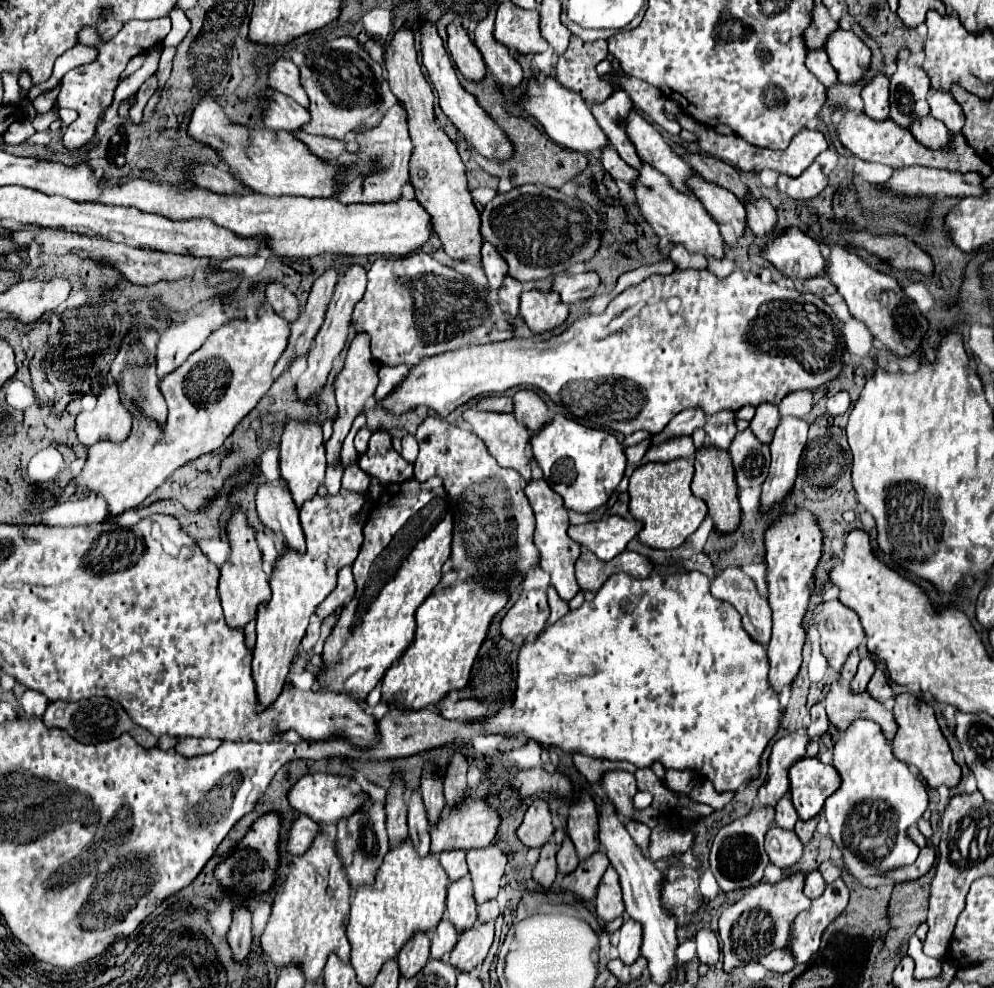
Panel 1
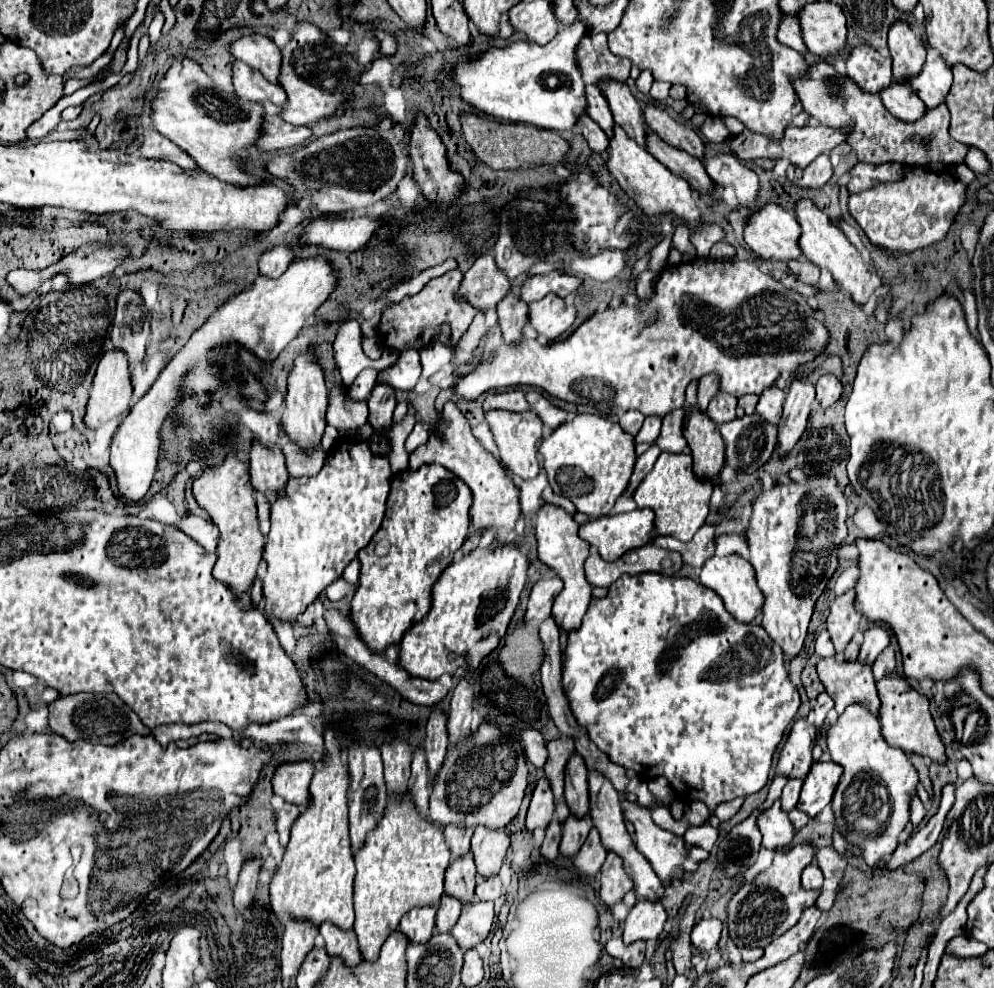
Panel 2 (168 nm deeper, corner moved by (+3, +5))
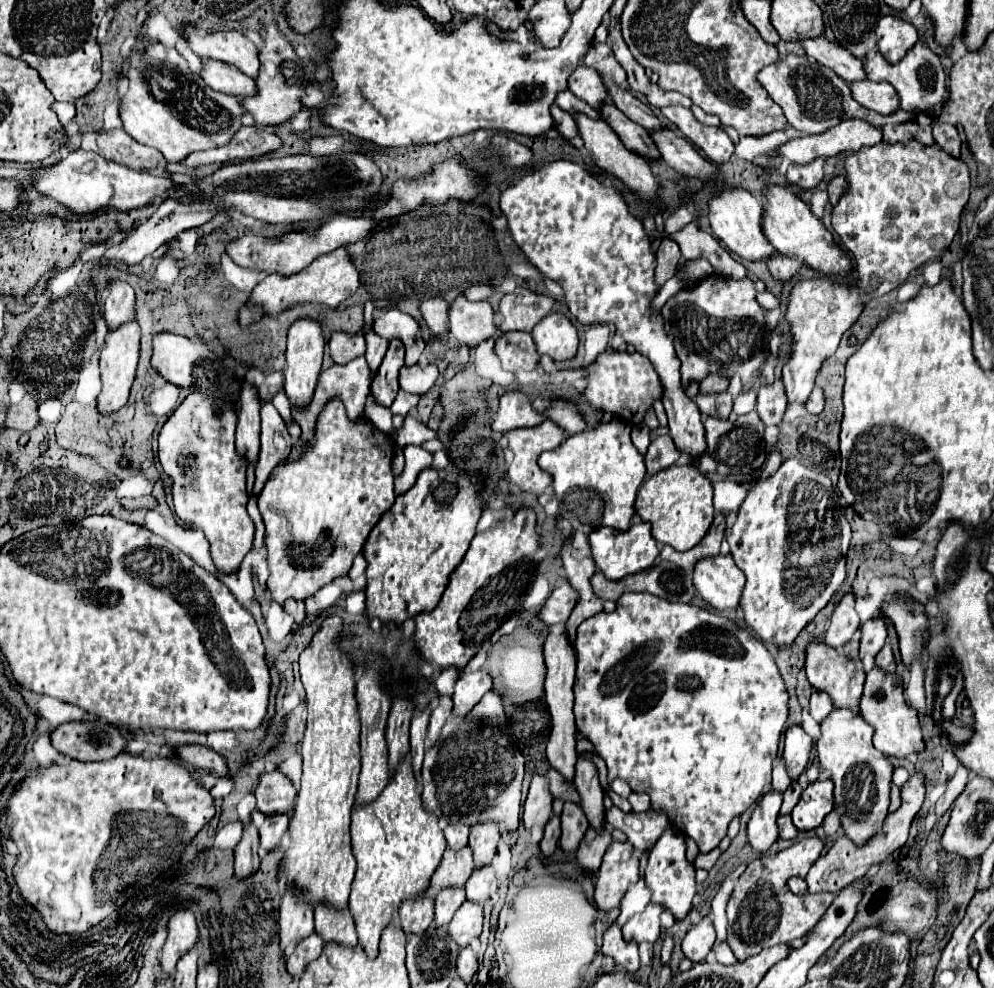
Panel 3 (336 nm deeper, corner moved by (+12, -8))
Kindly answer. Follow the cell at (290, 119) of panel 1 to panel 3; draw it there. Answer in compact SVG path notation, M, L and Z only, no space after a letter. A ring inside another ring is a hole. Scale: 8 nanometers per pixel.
M203 60L201 76L213 90L217 90L221 94L233 94L237 98L249 98L249 96L257 94L255 80L225 62Z

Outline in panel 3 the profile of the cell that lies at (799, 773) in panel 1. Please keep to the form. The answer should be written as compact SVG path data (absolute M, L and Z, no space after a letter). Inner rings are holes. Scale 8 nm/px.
M833 780L809 784L797 806L793 808L793 824L799 830L813 830L821 826L823 818L833 810Z

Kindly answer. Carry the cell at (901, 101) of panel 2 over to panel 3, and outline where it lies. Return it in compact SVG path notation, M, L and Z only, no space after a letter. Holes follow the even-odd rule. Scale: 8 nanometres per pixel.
M871 80L853 82L851 92L861 106L877 114L893 114L899 110L897 90L889 82L871 82Z

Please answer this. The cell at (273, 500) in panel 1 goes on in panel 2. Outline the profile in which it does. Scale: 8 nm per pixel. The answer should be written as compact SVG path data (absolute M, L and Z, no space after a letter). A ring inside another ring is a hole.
M252 441L250 447L250 477L254 489L264 491L266 495L276 495L282 485L286 485L286 463L284 463L284 453L274 447L268 449L260 441Z

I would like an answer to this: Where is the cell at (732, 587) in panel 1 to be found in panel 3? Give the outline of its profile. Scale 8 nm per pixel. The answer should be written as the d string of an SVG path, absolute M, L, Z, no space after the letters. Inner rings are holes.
M729 554L699 560L693 582L699 596L719 612L735 610L739 606L741 590L745 588L745 576L737 570L737 564Z

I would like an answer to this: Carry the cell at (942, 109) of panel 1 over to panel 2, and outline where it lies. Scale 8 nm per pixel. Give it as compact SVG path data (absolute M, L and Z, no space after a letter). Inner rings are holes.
M936 55L934 59L930 57L916 77L908 77L908 83L926 107L940 105L944 103L944 97L952 85L950 65L940 55Z

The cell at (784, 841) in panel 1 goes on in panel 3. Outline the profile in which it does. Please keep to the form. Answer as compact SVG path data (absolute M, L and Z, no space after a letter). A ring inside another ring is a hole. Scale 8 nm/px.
M769 790L751 814L751 820L747 824L747 838L757 852L767 852L779 840L775 820L781 808L781 798L781 792Z

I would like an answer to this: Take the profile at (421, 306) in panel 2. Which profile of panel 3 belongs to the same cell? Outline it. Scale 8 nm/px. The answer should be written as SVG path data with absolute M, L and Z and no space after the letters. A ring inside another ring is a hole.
M429 298L419 304L419 312L423 316L423 322L427 330L431 330L435 336L449 334L449 304L443 298Z

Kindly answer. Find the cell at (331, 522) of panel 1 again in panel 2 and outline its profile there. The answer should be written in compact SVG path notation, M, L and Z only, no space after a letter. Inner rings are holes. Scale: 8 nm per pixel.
M348 435L336 439L334 449L326 455L322 469L310 477L290 477L286 487L278 491L276 501L270 509L272 529L268 533L268 543L264 547L264 559L268 563L264 575L264 597L266 597L266 613L270 617L282 621L296 621L304 609L320 597L320 593L338 577L342 577L344 569L358 555L362 547L366 547L372 535L380 529L386 499L390 493L392 469L388 455L378 455L370 451L368 441L356 441Z

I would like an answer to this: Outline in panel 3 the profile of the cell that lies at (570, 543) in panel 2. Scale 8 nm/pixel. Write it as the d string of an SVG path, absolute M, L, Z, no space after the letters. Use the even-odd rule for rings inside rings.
M567 630L563 634L551 634L545 638L543 644L545 664L547 664L547 680L545 680L545 700L551 712L551 734L547 742L547 760L549 766L555 768L565 780L575 778L575 764L577 764L577 750L575 750L575 716L573 716L573 682L575 682L575 648L567 636Z

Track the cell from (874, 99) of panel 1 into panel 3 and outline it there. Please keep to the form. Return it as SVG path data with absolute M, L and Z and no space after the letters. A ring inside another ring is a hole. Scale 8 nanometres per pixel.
M817 38L817 40L805 40L803 48L807 56L813 56L819 64L833 68L837 76L841 76L847 84L851 82L861 82L865 80L865 68L863 62L847 52L843 46L827 40L827 38Z

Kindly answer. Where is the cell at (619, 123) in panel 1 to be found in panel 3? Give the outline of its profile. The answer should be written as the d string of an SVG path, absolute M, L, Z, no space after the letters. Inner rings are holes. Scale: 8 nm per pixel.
M569 90L557 94L555 104L557 104L561 110L565 110L565 112L569 112L569 114L573 114L573 116L577 116L577 114L589 114L589 118L601 118L601 116L597 116L597 112L595 112L587 102L579 100L579 98L573 96Z

